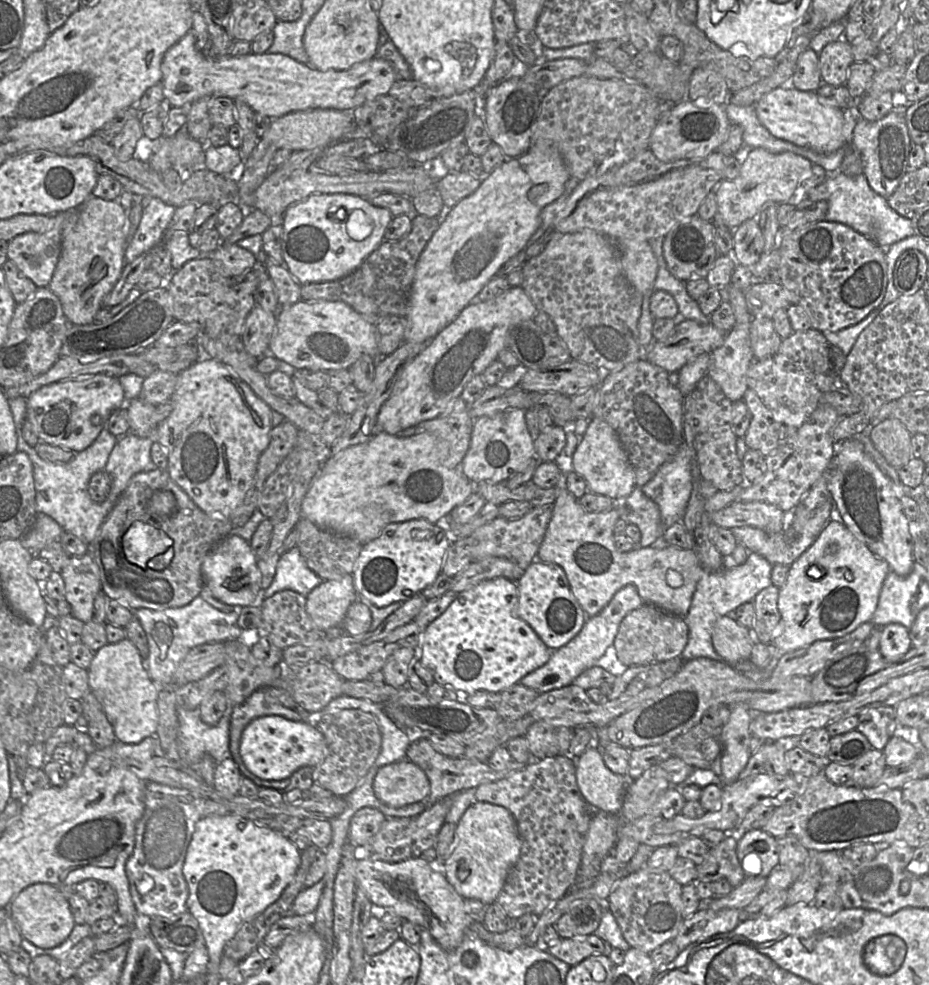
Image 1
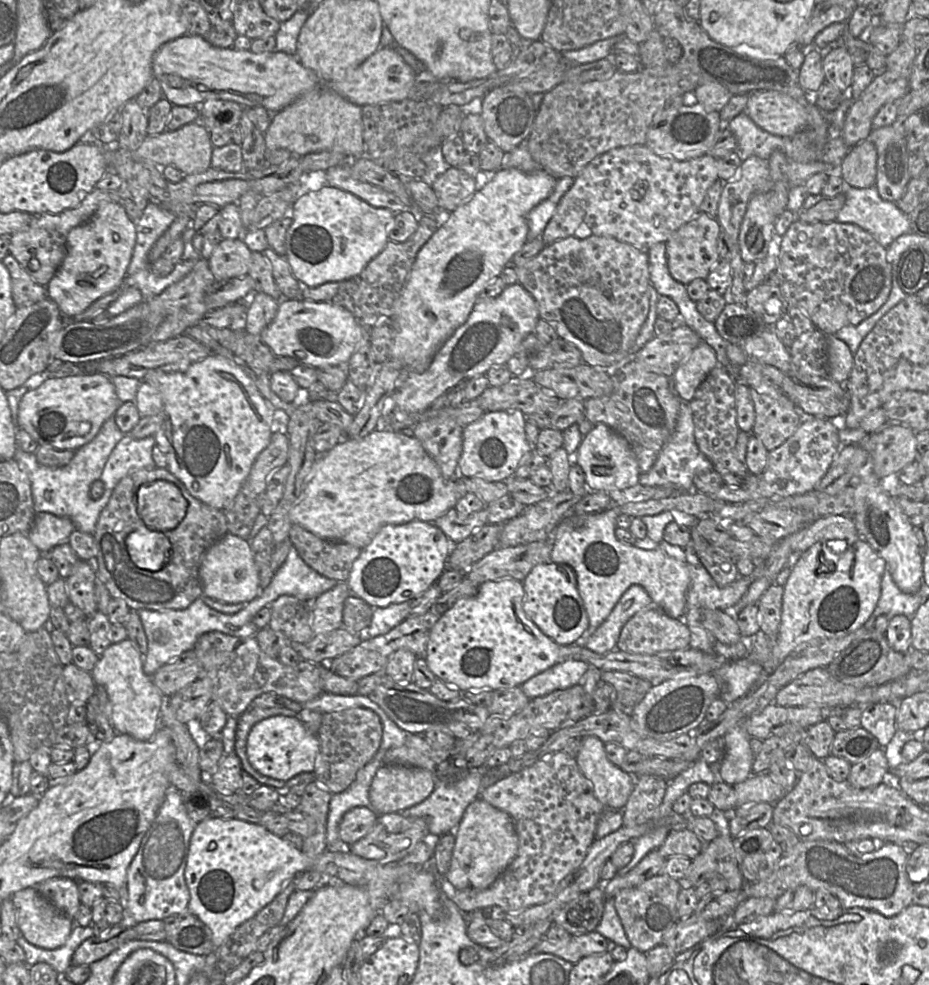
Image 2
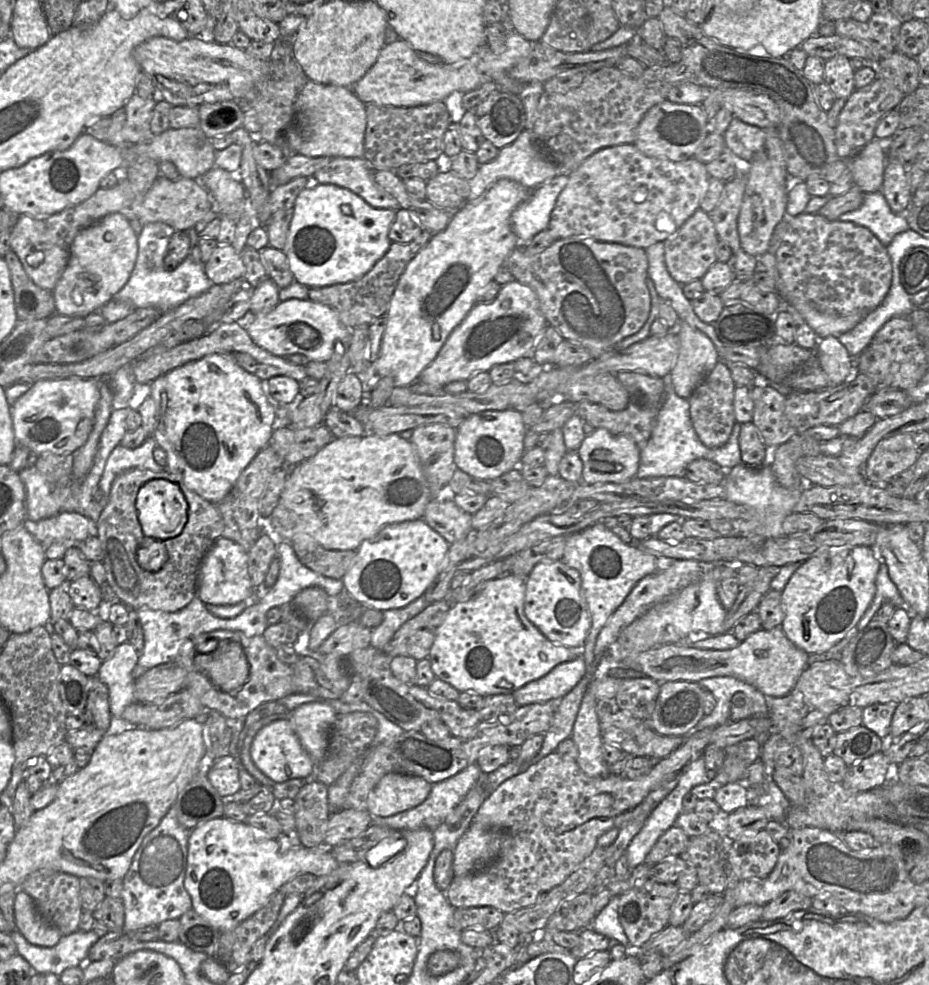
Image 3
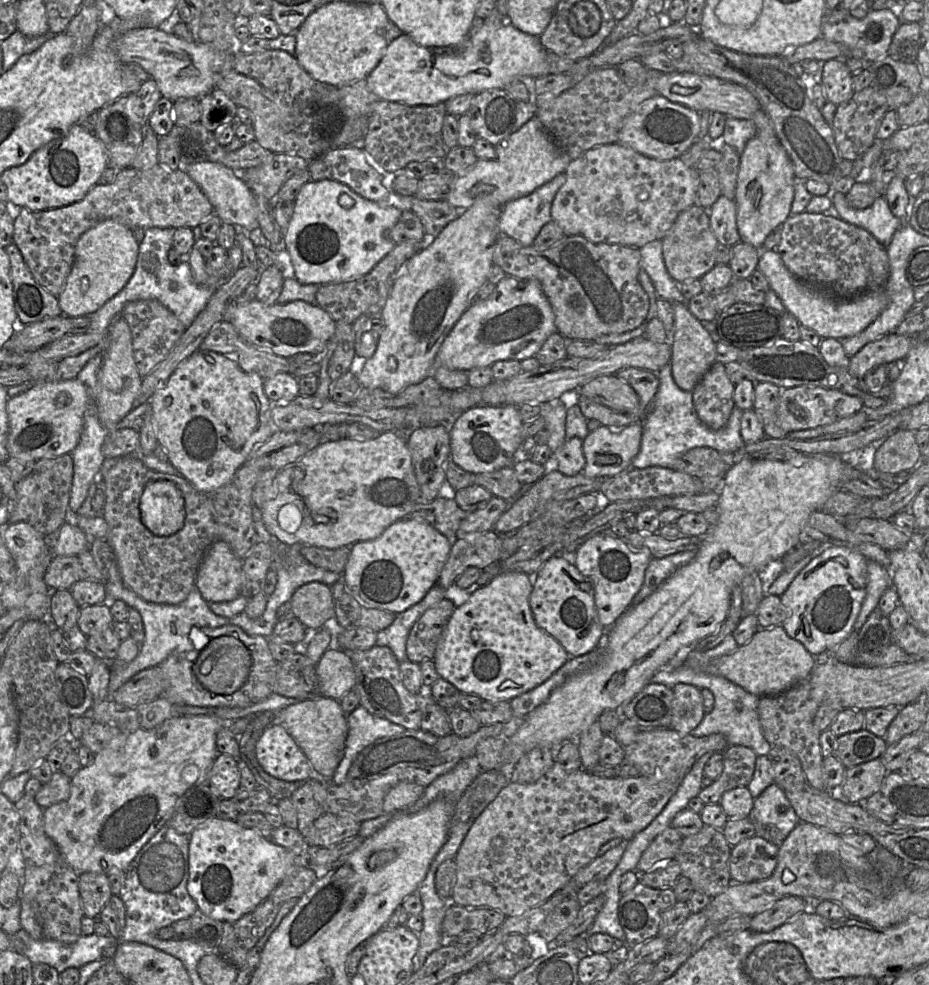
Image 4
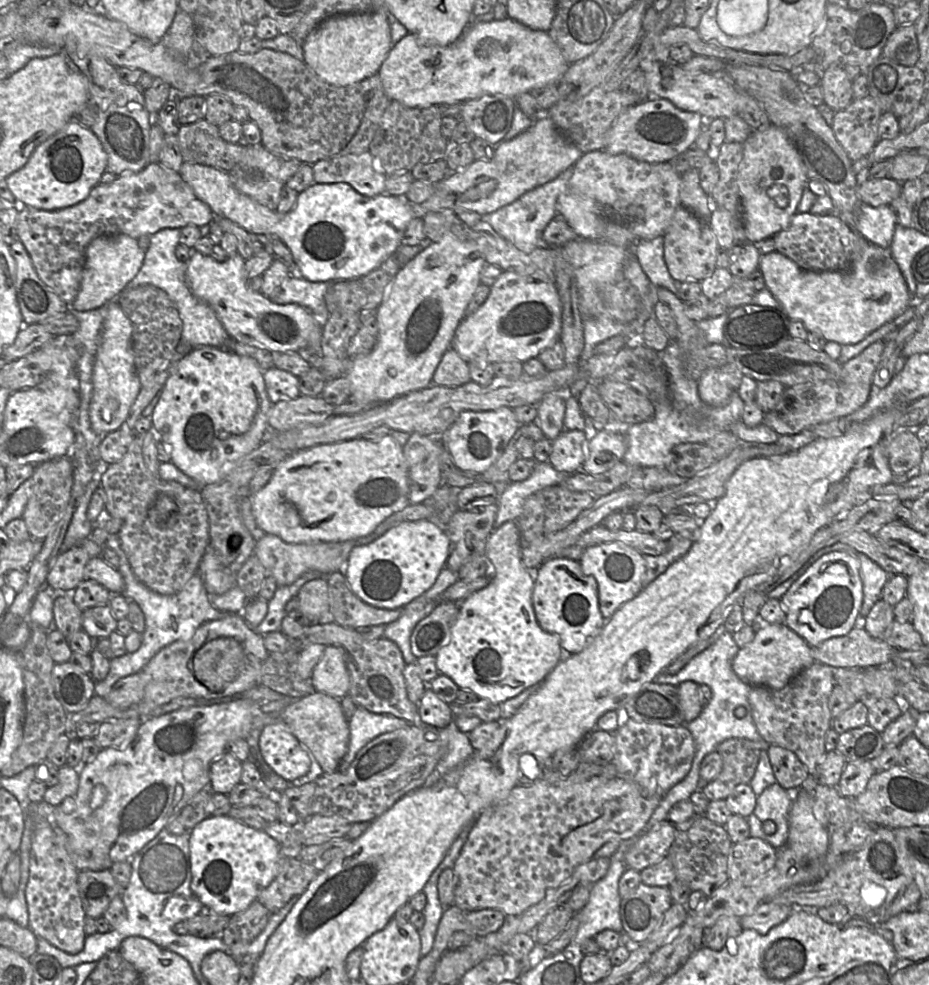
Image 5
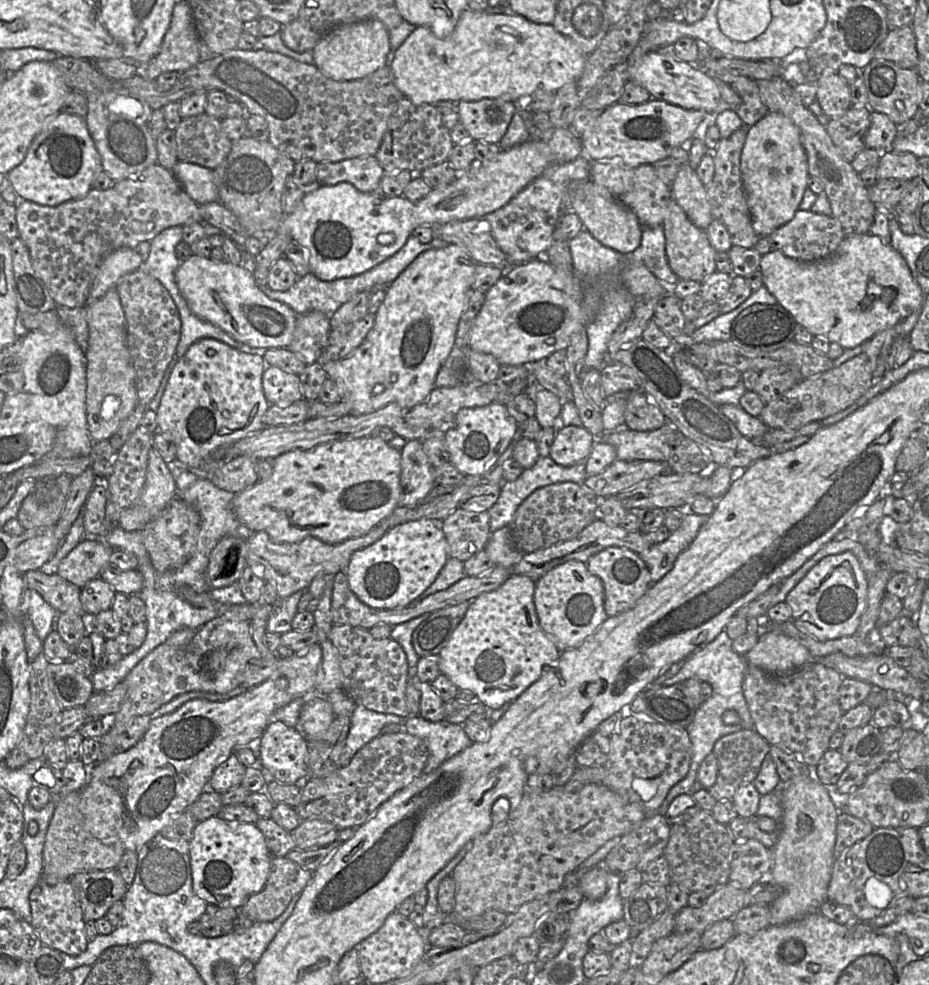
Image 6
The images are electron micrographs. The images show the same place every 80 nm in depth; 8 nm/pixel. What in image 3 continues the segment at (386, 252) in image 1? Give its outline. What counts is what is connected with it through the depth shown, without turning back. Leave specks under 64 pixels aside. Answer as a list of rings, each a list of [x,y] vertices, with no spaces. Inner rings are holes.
[[[423,230],[411,242],[392,242],[383,257],[361,278],[347,283],[310,288],[308,299],[332,308],[337,313],[340,322],[349,329],[361,324],[372,323],[376,318],[385,316],[400,276],[407,264],[428,243],[431,236],[432,234],[430,232]]]

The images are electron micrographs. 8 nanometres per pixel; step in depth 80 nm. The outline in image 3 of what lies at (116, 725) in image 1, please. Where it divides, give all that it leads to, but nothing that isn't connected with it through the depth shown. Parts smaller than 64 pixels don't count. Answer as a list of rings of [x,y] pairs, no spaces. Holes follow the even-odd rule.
[[[128,642],[117,645],[114,654],[102,661],[97,677],[109,691],[110,712],[121,719],[127,706],[135,702],[135,679],[132,671],[139,659],[139,652]]]

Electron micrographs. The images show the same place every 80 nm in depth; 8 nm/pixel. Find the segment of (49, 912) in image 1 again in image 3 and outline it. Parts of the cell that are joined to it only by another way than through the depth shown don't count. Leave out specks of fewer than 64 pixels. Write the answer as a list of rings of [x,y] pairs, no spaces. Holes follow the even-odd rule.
[[[22,889],[16,892],[14,908],[16,930],[29,943],[41,947],[53,947],[62,938],[60,930],[39,914],[33,899]]]

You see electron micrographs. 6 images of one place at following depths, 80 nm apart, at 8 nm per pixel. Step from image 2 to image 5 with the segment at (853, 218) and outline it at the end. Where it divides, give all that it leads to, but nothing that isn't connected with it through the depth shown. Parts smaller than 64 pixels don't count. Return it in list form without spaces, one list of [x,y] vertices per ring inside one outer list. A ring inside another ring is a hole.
[[[862,204],[855,231],[869,242],[888,249],[897,224],[897,217],[889,205]]]

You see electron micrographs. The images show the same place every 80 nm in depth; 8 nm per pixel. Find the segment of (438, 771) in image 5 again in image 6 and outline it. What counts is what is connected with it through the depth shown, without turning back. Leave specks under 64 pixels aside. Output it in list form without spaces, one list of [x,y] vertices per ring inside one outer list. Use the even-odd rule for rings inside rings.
[[[410,715],[405,720],[405,731],[423,739],[429,756],[423,769],[428,774],[443,762],[470,746],[471,740],[462,725],[446,721],[428,721],[419,715]]]

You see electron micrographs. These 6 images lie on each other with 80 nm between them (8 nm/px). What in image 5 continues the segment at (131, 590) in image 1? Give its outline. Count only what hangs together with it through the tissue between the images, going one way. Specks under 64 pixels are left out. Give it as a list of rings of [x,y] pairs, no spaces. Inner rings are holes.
[[[137,434],[123,458],[105,466],[101,475],[101,487],[106,493],[105,510],[112,518],[122,520],[122,526],[117,535],[135,577],[158,594],[177,593],[193,575],[198,573],[199,563],[210,543],[208,514],[200,491],[152,475],[145,465],[141,436]],[[162,494],[172,498],[177,506],[177,510],[171,513],[165,522],[159,522],[159,513],[154,507],[157,497]]]

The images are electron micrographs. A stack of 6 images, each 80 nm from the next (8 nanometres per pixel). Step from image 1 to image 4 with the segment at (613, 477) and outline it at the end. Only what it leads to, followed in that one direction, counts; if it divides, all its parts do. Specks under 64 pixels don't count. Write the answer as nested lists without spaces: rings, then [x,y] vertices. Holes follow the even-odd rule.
[[[641,423],[622,429],[600,425],[583,440],[583,474],[588,478],[608,478],[630,468],[640,450],[641,437]]]

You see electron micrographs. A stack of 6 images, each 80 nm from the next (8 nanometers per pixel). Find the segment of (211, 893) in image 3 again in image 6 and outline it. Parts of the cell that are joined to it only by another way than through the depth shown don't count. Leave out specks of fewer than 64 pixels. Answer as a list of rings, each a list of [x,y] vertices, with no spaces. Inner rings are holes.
[[[212,816],[197,823],[189,841],[193,891],[207,904],[240,909],[265,886],[272,855],[254,823]]]

